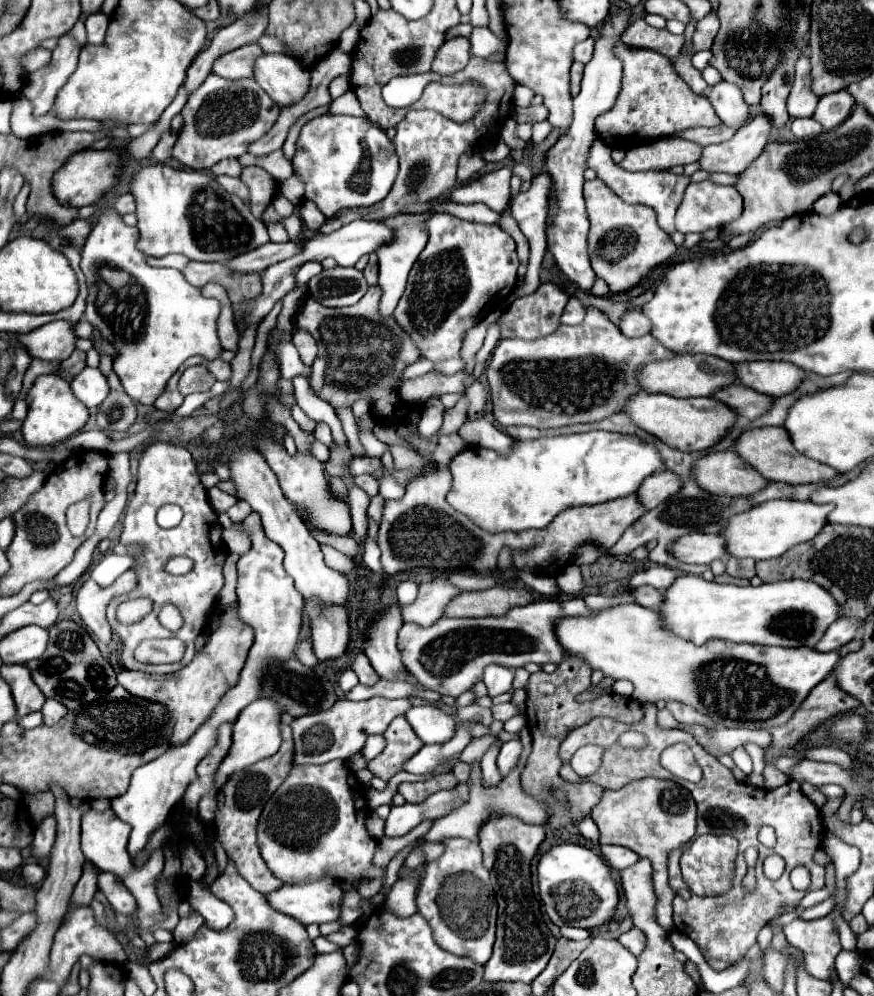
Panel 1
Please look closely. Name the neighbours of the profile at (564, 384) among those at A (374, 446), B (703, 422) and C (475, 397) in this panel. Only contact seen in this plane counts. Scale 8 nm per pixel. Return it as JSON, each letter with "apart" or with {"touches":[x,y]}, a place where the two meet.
{"A":"apart","B":{"touches":[627,400]},"C":{"touches":[488,399]}}

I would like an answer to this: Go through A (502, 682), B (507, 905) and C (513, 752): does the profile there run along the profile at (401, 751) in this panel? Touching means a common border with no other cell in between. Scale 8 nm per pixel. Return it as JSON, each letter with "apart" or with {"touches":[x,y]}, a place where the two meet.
{"A":"apart","B":"apart","C":"apart"}

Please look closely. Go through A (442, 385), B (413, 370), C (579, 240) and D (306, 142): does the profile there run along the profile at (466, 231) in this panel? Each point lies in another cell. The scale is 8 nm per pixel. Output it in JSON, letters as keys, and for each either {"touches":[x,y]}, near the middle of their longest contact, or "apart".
{"A":{"touches":[445,374]},"B":{"touches":[428,361]},"C":"apart","D":"apart"}

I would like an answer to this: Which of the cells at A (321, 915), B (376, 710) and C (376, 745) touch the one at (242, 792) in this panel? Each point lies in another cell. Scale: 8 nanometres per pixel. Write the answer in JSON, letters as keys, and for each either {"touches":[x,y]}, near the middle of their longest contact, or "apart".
{"A":{"touches":[276,889]},"B":{"touches":[293,751]},"C":"apart"}

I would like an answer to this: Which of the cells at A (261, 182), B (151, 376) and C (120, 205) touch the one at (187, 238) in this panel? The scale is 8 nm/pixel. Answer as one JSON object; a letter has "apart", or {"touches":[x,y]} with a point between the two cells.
{"A":{"touches":[252,213]},"B":{"touches":[138,241]},"C":{"touches":[133,201]}}

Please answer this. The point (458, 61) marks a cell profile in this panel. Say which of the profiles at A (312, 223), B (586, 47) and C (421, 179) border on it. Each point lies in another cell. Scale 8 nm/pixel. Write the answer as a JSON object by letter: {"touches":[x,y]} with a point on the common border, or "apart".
{"A":"apart","B":"apart","C":{"touches":[455,72]}}

